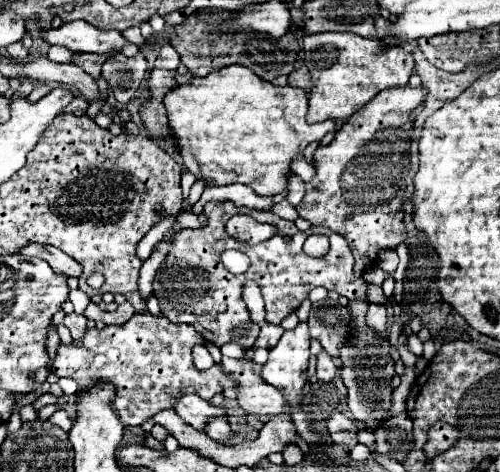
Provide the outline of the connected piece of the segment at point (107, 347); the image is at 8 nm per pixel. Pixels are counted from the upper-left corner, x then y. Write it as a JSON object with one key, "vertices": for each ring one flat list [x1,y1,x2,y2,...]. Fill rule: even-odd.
{"vertices":[[148,311,144,313,134,313,130,321,124,325,106,325,102,329,98,327,88,327,84,331,84,337,76,343,72,341,70,345,60,345,56,351,56,357,52,361,50,371,56,377,70,377,78,383,80,391,90,389,96,383,110,383,116,387,116,397,112,401,114,411,118,413,120,421,124,425,142,425,148,417,162,409,172,409,174,401,178,395,186,393,196,393,202,399,212,399,216,393,222,393,228,387,234,387,236,383,226,377,220,369,220,365,214,365,206,371,198,371,192,365,192,347,204,343,204,337,192,327,192,325,174,325,166,317,152,317]]}

